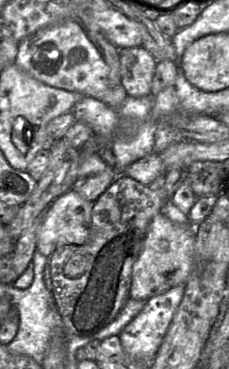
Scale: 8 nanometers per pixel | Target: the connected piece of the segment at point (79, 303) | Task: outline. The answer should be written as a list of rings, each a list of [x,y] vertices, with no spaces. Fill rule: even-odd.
[[[163,165],[164,185],[158,189],[150,189],[125,175],[116,177],[93,204],[87,241],[80,245],[67,244],[61,246],[49,256],[51,295],[68,336],[95,334],[112,322],[125,306],[130,294],[133,265],[142,247],[148,225],[162,211],[163,205],[170,199],[176,188],[184,182],[184,174],[187,170],[188,168],[181,169]],[[74,256],[85,257],[86,268],[79,278],[70,279],[64,275],[63,270],[65,263]]]

